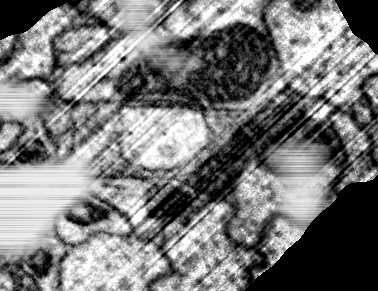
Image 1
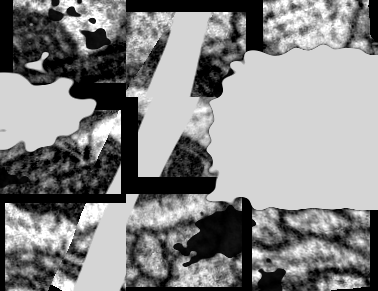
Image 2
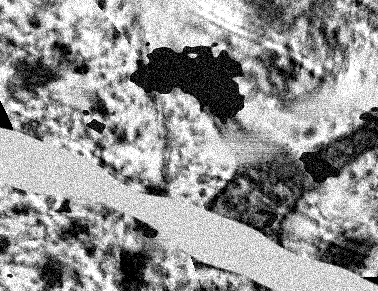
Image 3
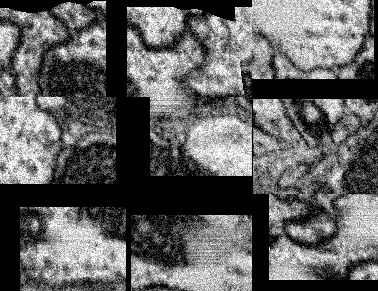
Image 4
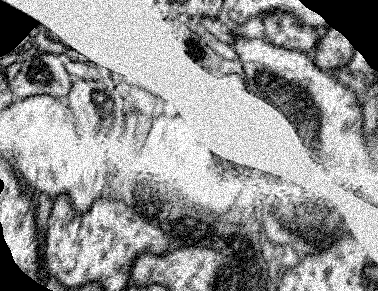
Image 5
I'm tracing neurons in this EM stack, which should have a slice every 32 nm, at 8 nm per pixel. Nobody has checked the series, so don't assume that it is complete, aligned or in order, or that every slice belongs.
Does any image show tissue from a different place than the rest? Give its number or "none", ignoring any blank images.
3

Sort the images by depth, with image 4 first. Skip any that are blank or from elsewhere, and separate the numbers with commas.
4, 1, 2, 5

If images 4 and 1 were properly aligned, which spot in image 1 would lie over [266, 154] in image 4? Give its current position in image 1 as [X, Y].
[96, 154]

